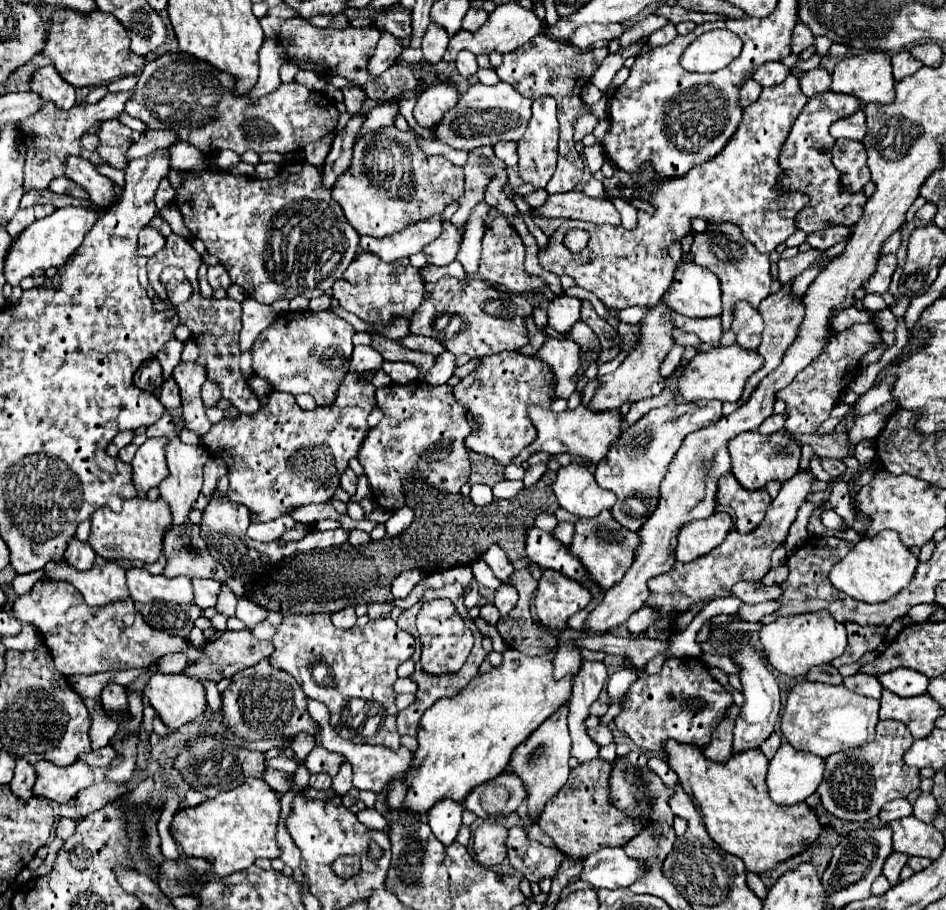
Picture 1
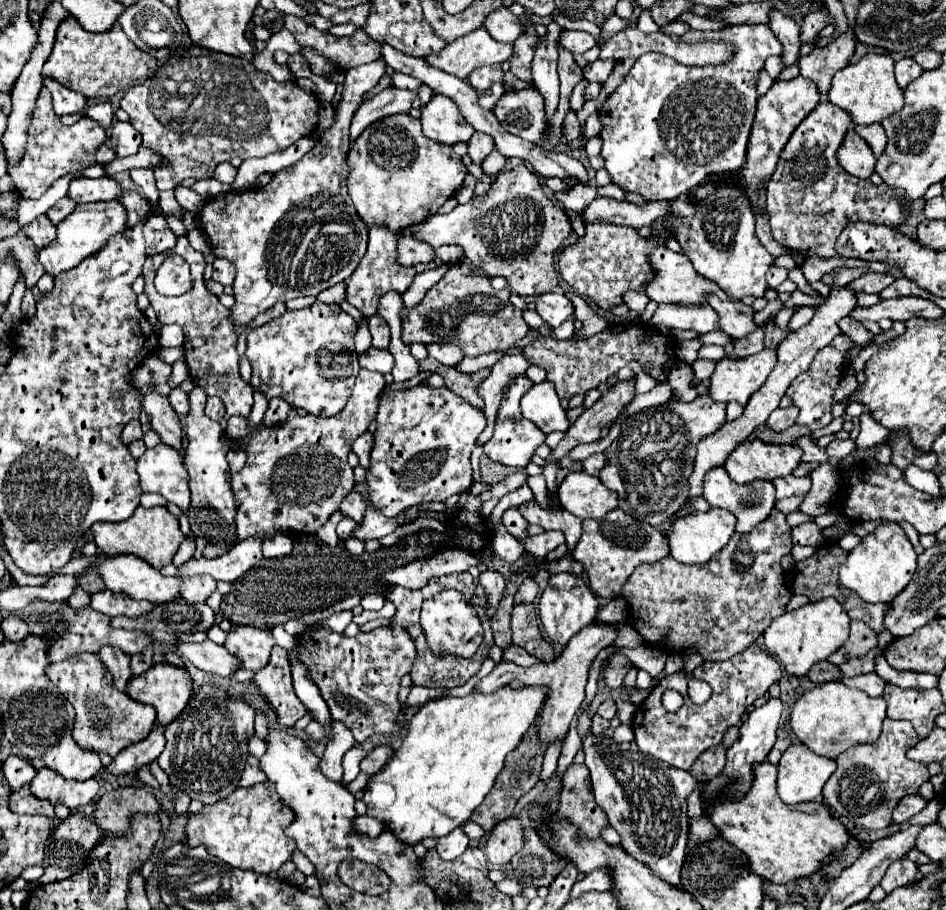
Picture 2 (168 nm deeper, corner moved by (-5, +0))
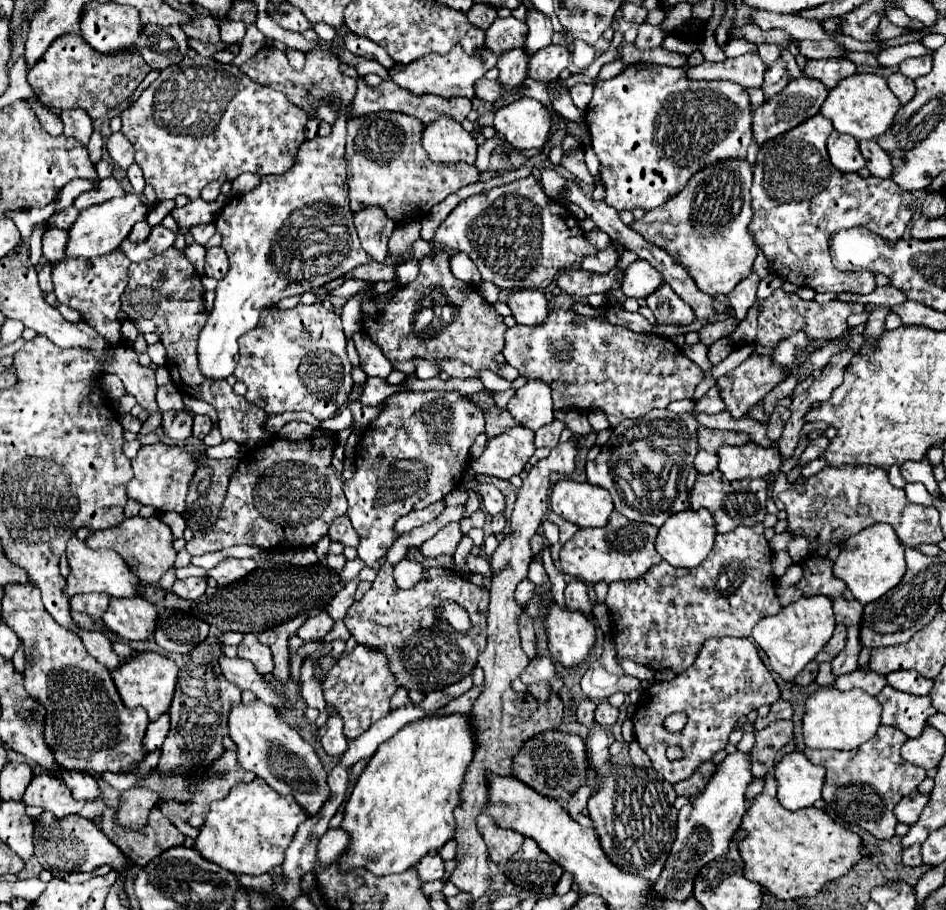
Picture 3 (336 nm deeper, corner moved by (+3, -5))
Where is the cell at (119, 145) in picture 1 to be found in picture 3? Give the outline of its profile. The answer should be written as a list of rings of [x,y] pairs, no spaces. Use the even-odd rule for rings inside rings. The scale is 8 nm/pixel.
[[[112,133],[106,139],[106,149],[112,157],[112,161],[116,165],[120,165],[122,169],[128,169],[134,163],[134,149],[132,143],[122,135],[122,133]]]

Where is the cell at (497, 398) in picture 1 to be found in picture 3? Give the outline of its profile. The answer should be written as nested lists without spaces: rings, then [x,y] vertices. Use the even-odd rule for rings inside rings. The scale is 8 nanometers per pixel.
[[[512,427],[488,441],[484,453],[472,461],[472,469],[478,475],[510,479],[522,473],[534,451],[534,431]]]

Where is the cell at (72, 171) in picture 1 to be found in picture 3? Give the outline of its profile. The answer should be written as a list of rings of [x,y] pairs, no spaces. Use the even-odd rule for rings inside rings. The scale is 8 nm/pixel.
[[[140,221],[140,223],[134,225],[134,229],[132,229],[132,233],[128,235],[128,239],[130,239],[132,243],[140,243],[140,241],[146,241],[148,235],[150,235],[150,225],[148,225],[146,221]]]

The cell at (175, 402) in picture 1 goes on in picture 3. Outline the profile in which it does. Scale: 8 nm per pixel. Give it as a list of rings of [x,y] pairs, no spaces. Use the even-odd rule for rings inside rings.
[[[168,411],[162,415],[162,429],[174,441],[188,439],[192,435],[192,415]]]

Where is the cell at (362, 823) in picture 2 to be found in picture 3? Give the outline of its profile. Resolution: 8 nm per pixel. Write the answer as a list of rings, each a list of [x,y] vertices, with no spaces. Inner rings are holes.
[[[328,829],[320,841],[318,841],[318,853],[316,859],[322,867],[328,867],[330,863],[336,861],[336,857],[340,857],[340,853],[344,851],[344,845],[348,845],[348,837],[342,829]]]

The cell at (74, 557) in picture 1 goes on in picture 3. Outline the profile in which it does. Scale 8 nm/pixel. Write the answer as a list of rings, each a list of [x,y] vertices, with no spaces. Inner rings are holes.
[[[86,593],[86,595],[76,595],[70,599],[70,605],[74,611],[88,613],[92,619],[102,619],[104,611],[108,609],[110,595],[106,593]]]

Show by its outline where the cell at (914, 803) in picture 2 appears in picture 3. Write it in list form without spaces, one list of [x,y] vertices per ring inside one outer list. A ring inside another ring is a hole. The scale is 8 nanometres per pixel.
[[[912,793],[912,795],[904,797],[904,799],[896,805],[896,809],[894,809],[898,821],[912,825],[912,823],[920,817],[920,813],[922,813],[924,805],[928,803],[928,799],[930,799],[930,797],[928,797],[928,795],[922,795],[922,793]]]

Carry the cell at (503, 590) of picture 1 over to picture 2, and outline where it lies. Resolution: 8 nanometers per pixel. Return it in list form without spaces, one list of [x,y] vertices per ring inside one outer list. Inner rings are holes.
[[[526,578],[526,580],[518,586],[518,590],[516,590],[516,594],[514,594],[514,602],[516,602],[516,604],[532,602],[532,600],[536,598],[536,594],[538,594],[538,584],[536,584],[534,580]]]

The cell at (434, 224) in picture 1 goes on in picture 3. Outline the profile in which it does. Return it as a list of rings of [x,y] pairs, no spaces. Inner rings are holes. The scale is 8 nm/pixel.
[[[534,175],[516,179],[506,185],[492,187],[484,193],[464,199],[448,215],[448,219],[438,227],[434,235],[434,243],[450,251],[464,251],[478,265],[478,271],[482,273],[484,281],[492,281],[500,289],[510,289],[510,291],[516,291],[522,287],[524,289],[546,289],[562,269],[580,265],[584,257],[594,257],[598,253],[598,249],[592,247],[588,239],[584,237],[578,225],[578,219],[568,211],[568,207],[550,199],[542,191]]]

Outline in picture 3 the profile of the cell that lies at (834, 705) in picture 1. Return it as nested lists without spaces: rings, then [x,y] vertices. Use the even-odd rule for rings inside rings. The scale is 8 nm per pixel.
[[[824,687],[810,695],[806,701],[806,713],[802,717],[804,743],[810,749],[856,749],[858,745],[874,737],[876,729],[880,727],[880,713],[882,705],[878,703],[878,699],[862,689],[838,691],[834,687]]]

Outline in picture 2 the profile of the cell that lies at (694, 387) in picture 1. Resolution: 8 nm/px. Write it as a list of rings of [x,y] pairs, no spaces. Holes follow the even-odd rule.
[[[762,350],[744,358],[724,356],[716,362],[716,370],[710,376],[708,394],[716,402],[736,400],[744,406],[750,394],[766,382],[774,366],[776,350]]]

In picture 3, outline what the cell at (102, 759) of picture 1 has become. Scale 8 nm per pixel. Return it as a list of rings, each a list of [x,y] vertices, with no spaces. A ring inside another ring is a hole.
[[[162,713],[156,721],[152,721],[148,725],[148,731],[146,731],[146,737],[144,737],[144,747],[148,751],[154,751],[154,749],[162,747],[164,737],[168,735],[168,729],[170,729],[170,715]]]

